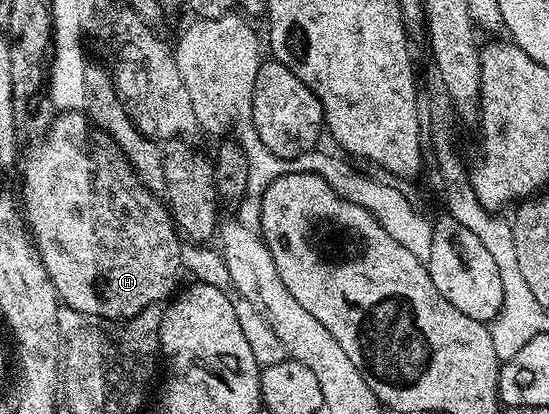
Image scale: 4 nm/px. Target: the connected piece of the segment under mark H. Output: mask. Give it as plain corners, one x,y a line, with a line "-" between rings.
64,111
56,116
56,119
51,123
51,128
44,133
43,139
37,140
28,149
27,156
23,159
21,211
25,216
26,226
29,228
29,234
35,244
35,250
39,253
39,260
45,265
45,269
55,286
55,291
66,306
86,315
93,315
98,320
126,321
132,319
134,315
141,313
141,309
162,304
180,286
179,270
182,272
185,267
184,244
181,242
181,236
175,223
171,220
171,213
167,209
166,202
139,180
137,173
131,168
130,161
113,141
113,137
106,135
100,127
95,126
91,120
76,111

